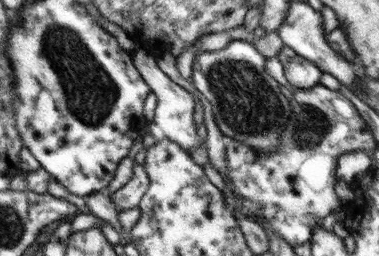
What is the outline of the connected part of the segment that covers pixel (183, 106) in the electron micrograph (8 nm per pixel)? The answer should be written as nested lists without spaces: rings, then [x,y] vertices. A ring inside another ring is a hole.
[[[138,47],[136,52],[132,54],[132,61],[137,71],[141,74],[143,81],[149,86],[150,92],[153,92],[157,97],[154,121],[152,123],[154,131],[176,142],[189,154],[194,148],[205,146],[204,143],[199,142],[197,126],[193,120],[195,97],[185,88],[181,88],[179,84],[172,82],[171,78],[159,69],[156,59],[143,48]]]

